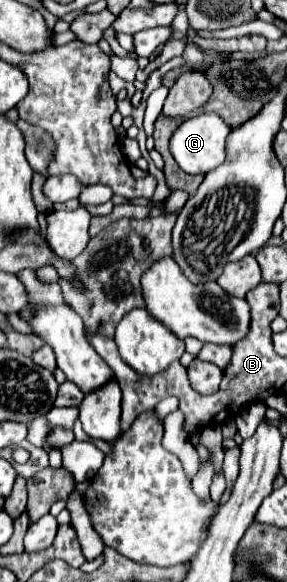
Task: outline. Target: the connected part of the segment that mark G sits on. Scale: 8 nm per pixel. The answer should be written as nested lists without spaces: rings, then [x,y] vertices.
[[[202,113],[198,117],[190,117],[186,119],[172,135],[170,139],[170,151],[176,159],[176,163],[180,165],[182,171],[192,173],[192,175],[204,175],[208,171],[212,171],[214,167],[218,167],[224,159],[226,159],[226,137],[230,135],[232,127],[226,125],[220,115],[214,113]]]

